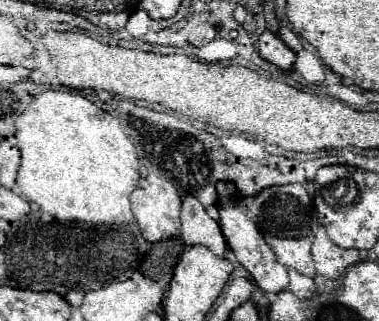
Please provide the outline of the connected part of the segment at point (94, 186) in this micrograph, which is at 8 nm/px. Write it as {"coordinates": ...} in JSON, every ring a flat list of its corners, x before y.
{"coordinates":[[46,89,20,113,16,119,16,145,20,149,20,169,16,185,22,195,36,203,48,215,70,221,78,219,84,223,128,223,132,219,130,193,140,181,138,155,122,131,120,123,102,111,94,101,78,95,72,89]]}

